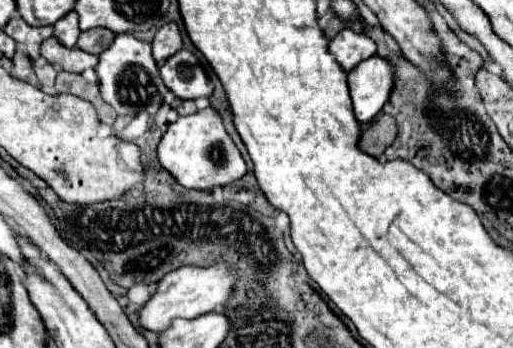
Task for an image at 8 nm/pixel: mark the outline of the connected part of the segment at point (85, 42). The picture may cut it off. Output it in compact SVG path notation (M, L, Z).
M93 28L89 32L81 32L77 46L89 54L101 54L115 40L115 34L107 28Z

